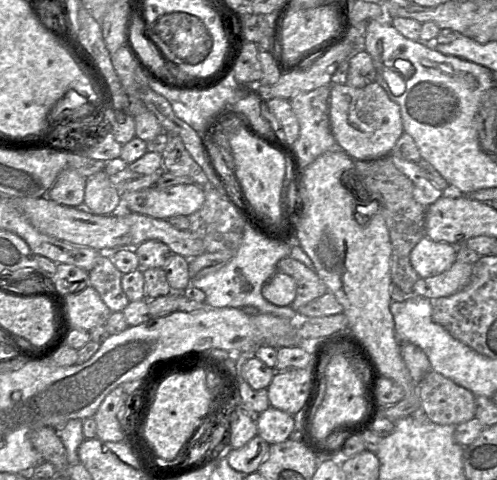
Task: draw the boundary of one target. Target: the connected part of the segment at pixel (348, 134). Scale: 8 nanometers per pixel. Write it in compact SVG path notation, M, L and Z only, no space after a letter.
M370 82L363 88L332 84L329 95L329 124L340 148L352 159L362 161L390 155L404 132L398 104L389 99L377 82Z

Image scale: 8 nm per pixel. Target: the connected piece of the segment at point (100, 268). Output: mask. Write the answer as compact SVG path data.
M101 253L88 275L90 286L96 289L111 312L122 312L130 303L121 286L123 274L114 265L110 254Z

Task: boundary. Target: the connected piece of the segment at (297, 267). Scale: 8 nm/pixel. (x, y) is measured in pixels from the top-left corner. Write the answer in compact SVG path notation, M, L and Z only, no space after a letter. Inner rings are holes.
M289 256L277 263L277 271L290 275L297 284L296 298L291 305L295 312L328 292L326 285L315 270Z

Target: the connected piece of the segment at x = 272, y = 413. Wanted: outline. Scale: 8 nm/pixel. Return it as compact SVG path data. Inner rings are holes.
M271 406L259 414L257 434L269 445L286 441L293 430L293 415Z

